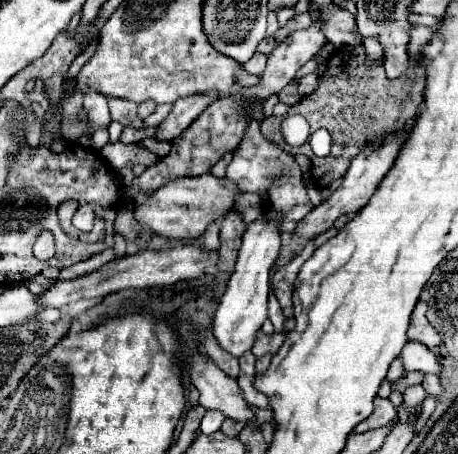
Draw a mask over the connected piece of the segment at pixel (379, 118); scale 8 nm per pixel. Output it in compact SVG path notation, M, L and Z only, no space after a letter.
M413 27L411 41L407 47L409 53L409 67L407 71L393 81L385 81L383 67L377 65L375 69L369 67L369 59L365 53L365 47L355 47L355 51L337 51L327 61L327 69L319 79L319 87L303 97L297 105L289 109L291 113L303 115L309 125L311 133L317 129L327 129L331 133L331 153L327 157L313 155L311 147L305 143L301 147L289 147L285 145L285 151L289 153L305 153L311 159L311 175L317 183L317 187L329 187L333 181L343 177L351 165L351 159L361 153L367 143L373 143L379 137L385 137L389 133L403 131L417 115L417 111L423 105L423 89L425 89L425 73L421 67L421 49L427 45L427 39L431 39L431 33L435 33L431 27Z

